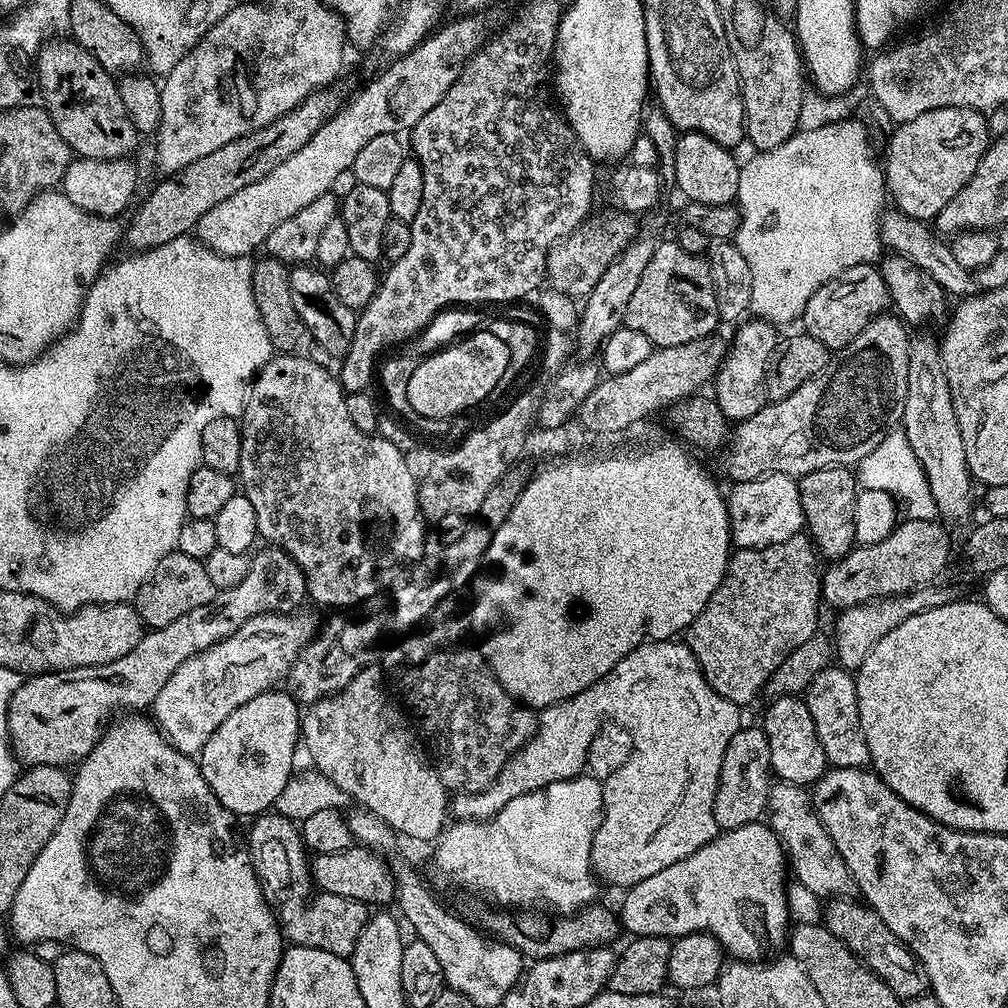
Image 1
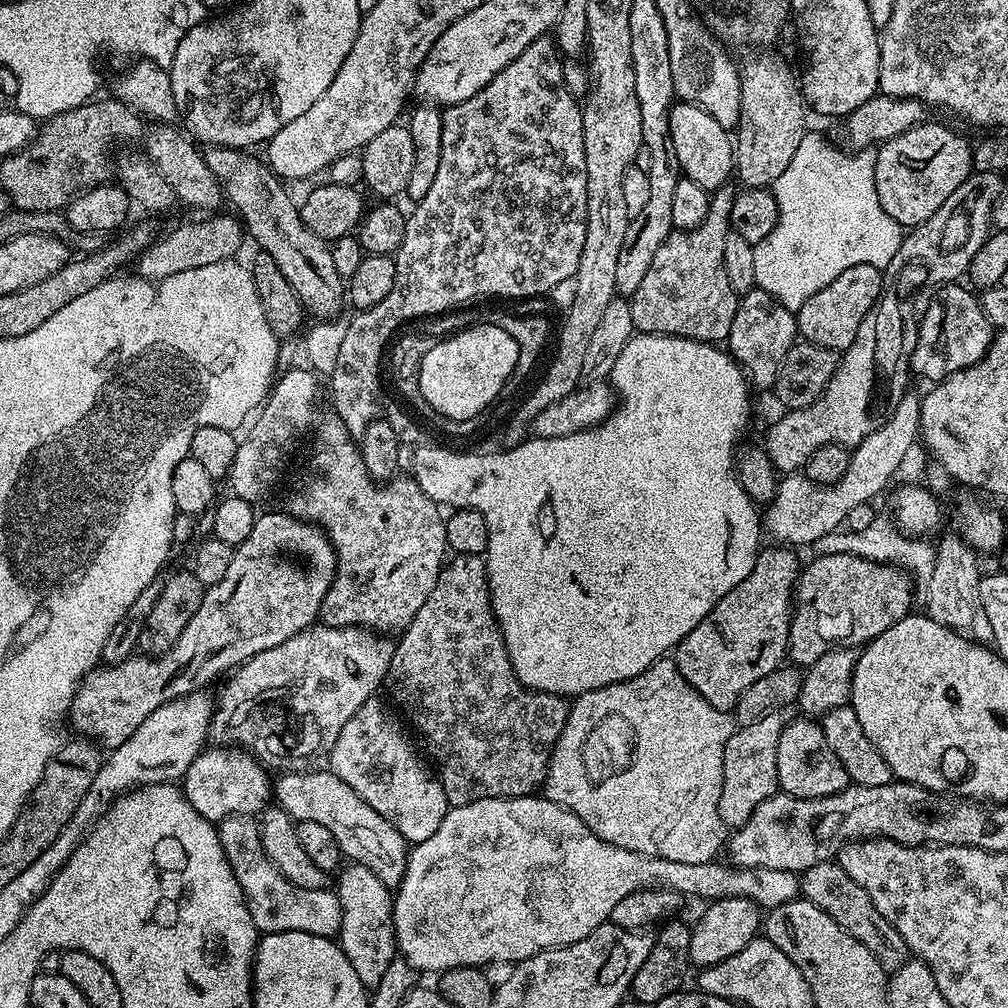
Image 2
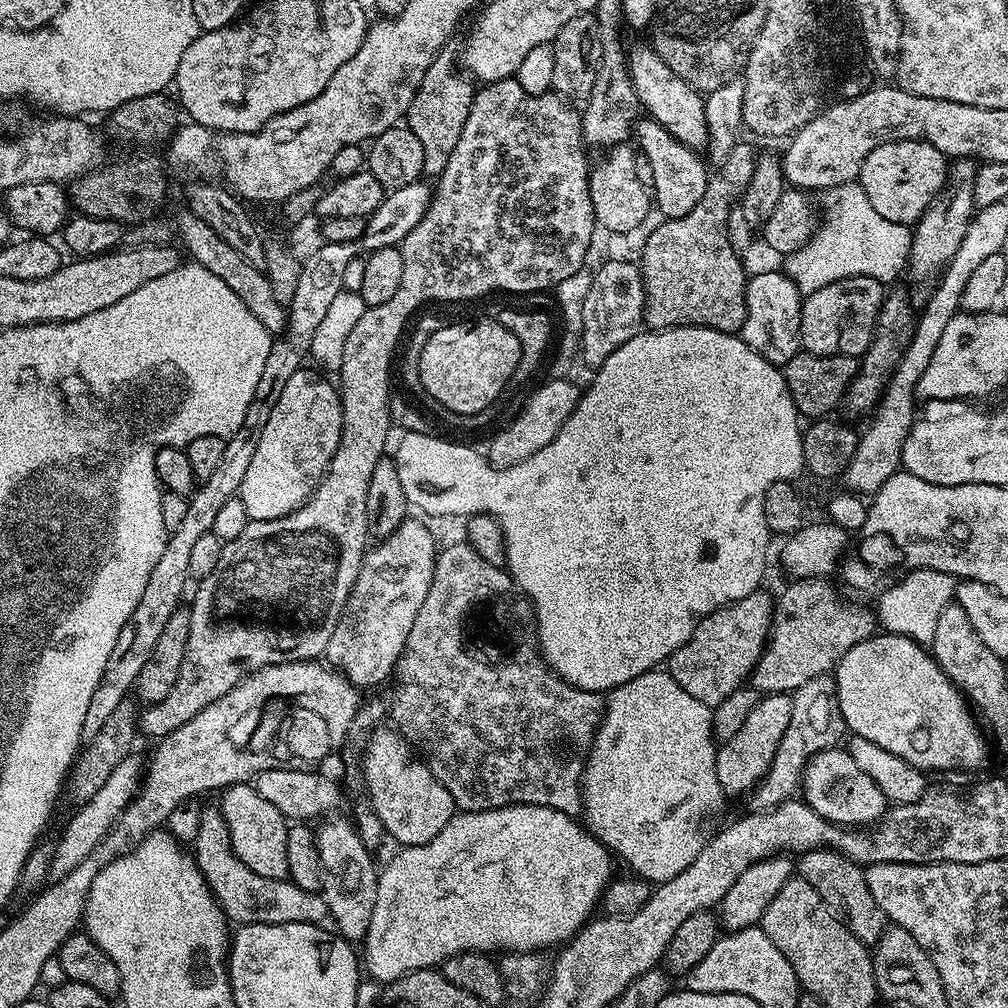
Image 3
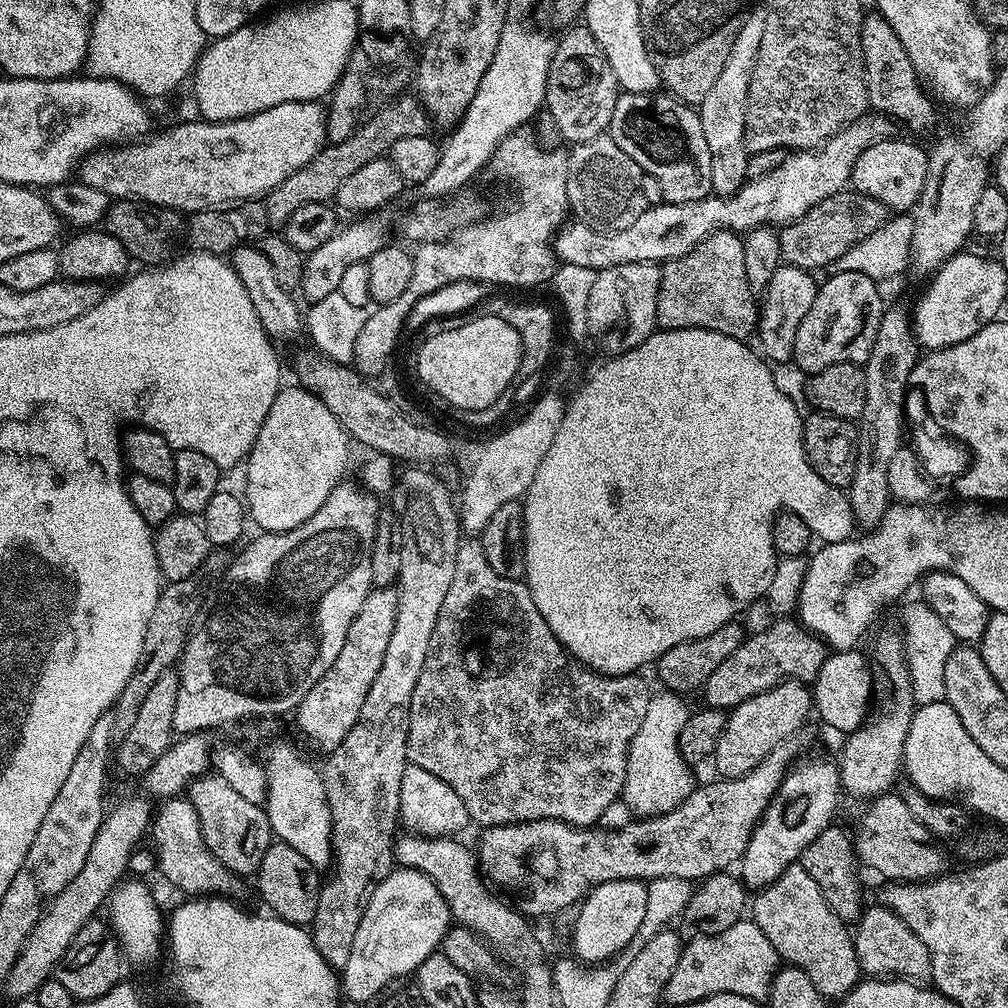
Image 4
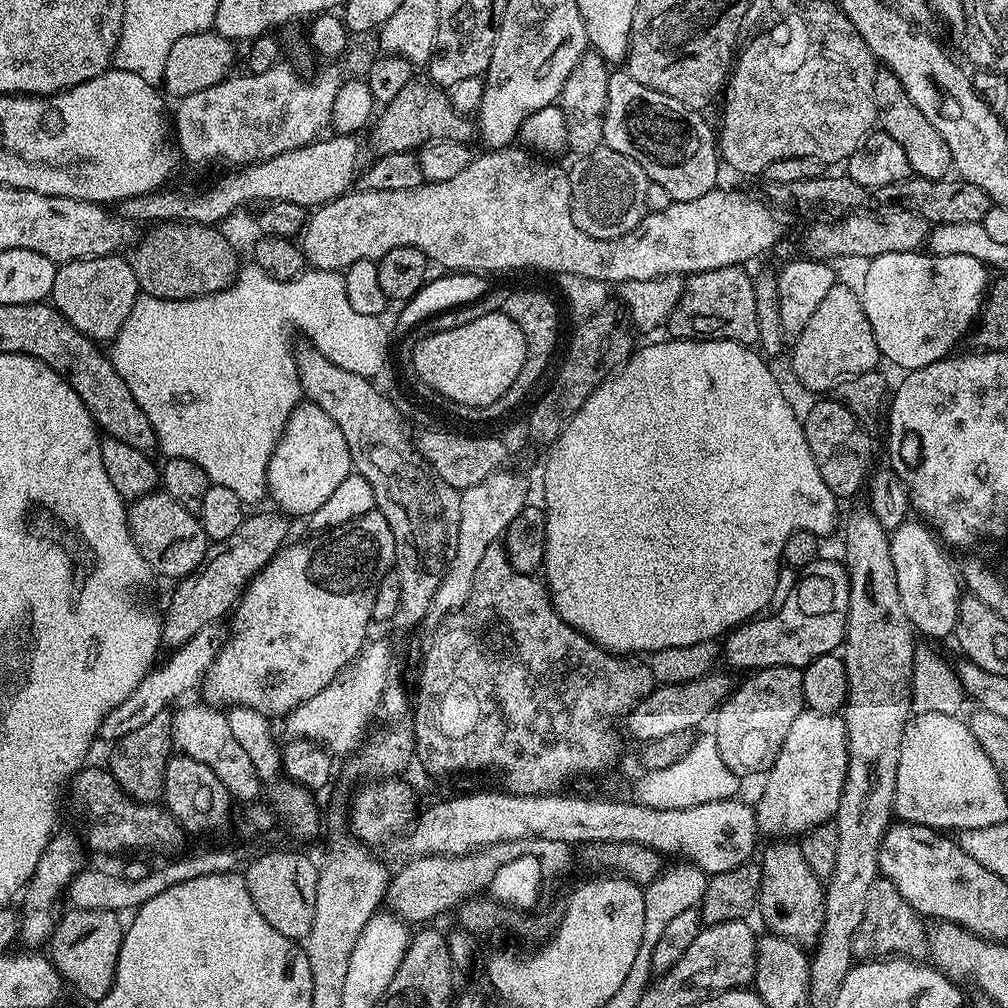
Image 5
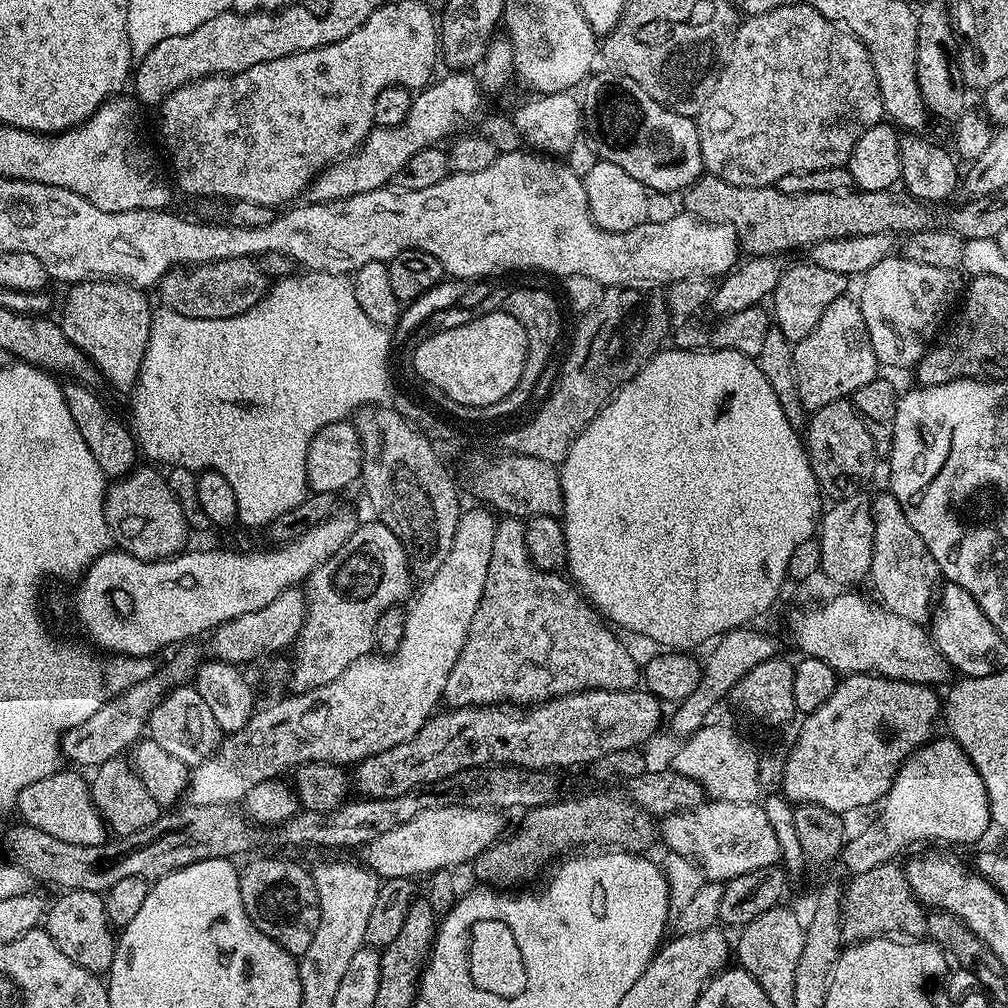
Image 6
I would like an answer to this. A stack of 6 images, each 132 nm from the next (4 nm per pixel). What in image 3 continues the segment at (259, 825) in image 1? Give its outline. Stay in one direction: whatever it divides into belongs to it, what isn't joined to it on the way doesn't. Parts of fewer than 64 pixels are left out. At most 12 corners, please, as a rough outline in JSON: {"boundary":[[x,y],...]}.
{"boundary":[[201,807],[194,859],[233,925],[320,924],[320,892],[262,878]]}

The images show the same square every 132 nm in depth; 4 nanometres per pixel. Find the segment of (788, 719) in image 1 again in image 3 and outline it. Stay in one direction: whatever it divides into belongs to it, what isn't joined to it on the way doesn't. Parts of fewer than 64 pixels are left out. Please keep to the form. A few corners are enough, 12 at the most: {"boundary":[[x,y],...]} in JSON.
{"boundary":[[843,747],[814,754],[802,799],[824,820],[872,826],[882,790]]}

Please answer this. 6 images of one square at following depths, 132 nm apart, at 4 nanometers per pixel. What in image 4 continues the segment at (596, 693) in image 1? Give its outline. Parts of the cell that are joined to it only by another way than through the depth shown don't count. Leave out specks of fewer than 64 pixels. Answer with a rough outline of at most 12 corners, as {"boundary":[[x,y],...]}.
{"boundary":[[657,691],[630,742],[622,800],[637,817],[692,792],[683,695]]}

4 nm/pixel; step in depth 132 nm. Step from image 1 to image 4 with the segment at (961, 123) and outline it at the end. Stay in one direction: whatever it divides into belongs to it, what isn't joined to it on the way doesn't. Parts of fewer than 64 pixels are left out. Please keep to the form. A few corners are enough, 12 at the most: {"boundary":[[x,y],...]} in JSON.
{"boundary":[[876,140],[858,154],[850,184],[893,213],[915,209],[928,152]]}

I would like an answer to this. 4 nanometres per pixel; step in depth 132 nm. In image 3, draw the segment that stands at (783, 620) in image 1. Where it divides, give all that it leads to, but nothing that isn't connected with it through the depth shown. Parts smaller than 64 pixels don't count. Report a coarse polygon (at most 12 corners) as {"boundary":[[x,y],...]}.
{"boundary":[[773,593],[723,604],[666,661],[698,702],[746,684]]}

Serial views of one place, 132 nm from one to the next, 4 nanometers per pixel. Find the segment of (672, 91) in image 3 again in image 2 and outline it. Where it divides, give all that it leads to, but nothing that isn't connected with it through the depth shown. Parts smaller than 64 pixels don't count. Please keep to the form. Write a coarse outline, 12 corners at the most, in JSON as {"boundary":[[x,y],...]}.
{"boundary":[[673,103],[670,138],[687,179],[729,183],[734,140],[706,110]]}

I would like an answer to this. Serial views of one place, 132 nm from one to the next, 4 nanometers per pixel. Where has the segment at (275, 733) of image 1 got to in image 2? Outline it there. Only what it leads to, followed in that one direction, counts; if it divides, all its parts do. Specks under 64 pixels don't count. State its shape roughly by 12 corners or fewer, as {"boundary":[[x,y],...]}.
{"boundary":[[232,746],[205,749],[182,778],[198,814],[218,824],[257,815],[267,769]]}

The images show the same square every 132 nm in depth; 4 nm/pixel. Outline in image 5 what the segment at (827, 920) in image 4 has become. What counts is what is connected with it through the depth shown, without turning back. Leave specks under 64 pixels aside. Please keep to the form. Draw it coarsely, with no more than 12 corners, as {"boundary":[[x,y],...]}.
{"boundary":[[799,843],[764,852],[758,913],[769,933],[815,945],[821,877]]}

